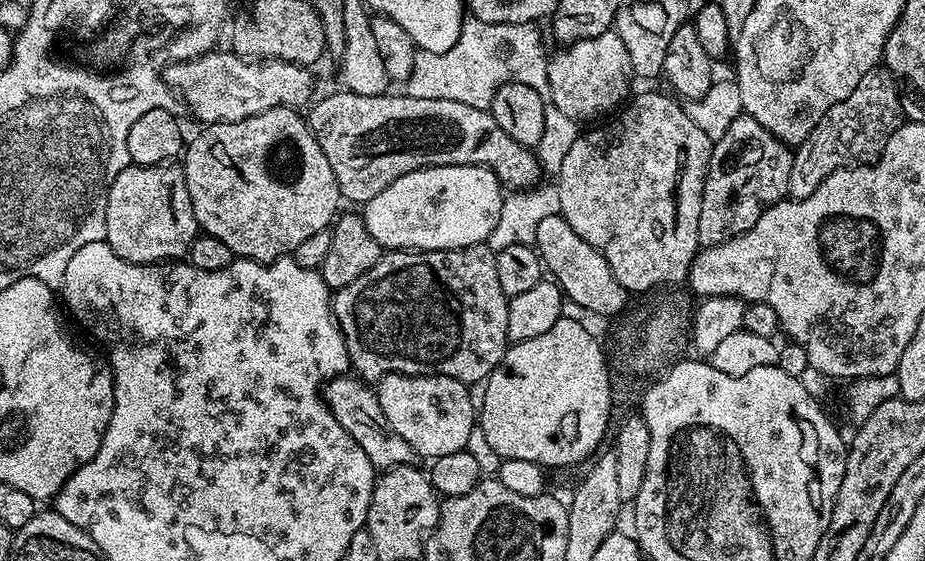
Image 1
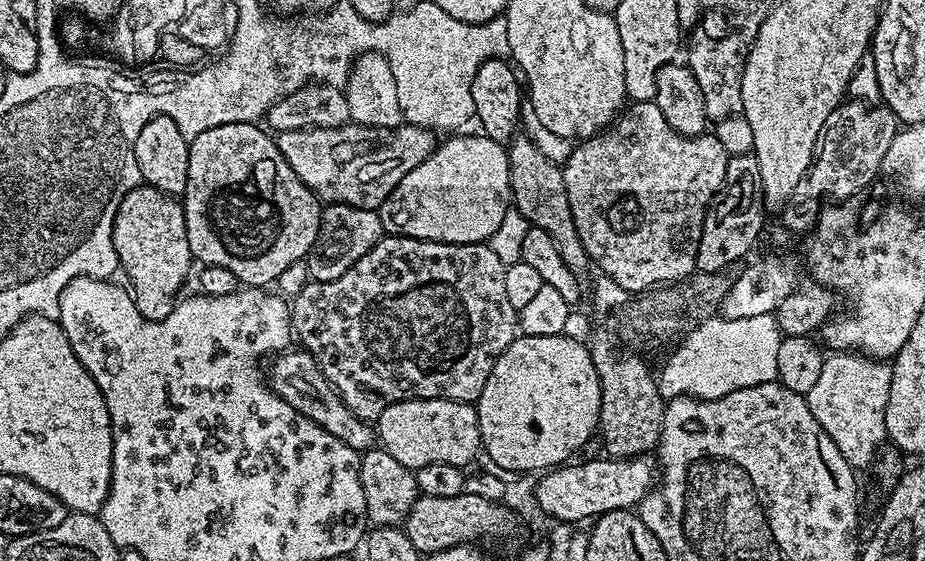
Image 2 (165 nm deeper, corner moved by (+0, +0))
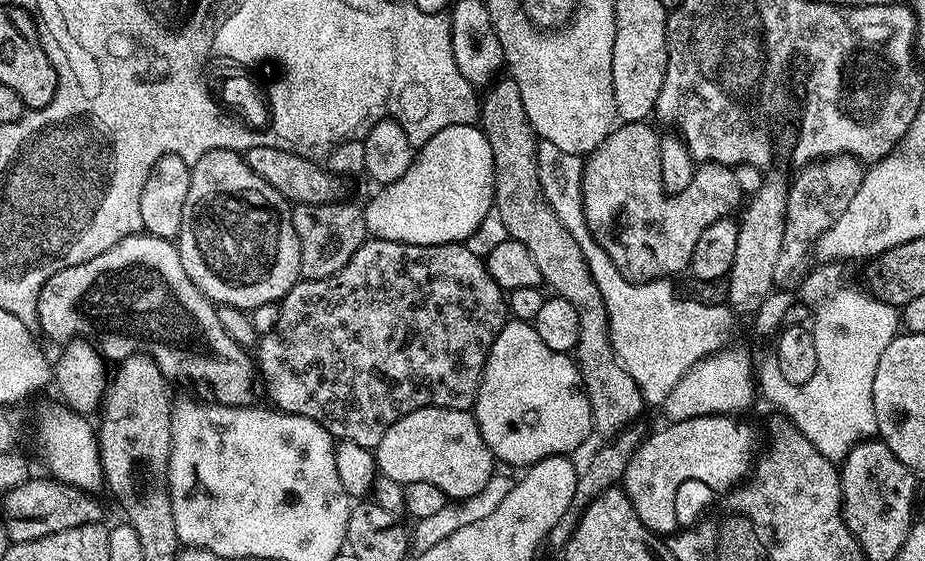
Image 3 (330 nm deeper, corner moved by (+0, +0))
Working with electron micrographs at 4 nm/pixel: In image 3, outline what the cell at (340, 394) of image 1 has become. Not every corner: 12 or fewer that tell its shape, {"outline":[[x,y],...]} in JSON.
{"outline":[[147,234],[58,270],[40,288],[48,336],[123,332],[169,381],[240,406],[258,376]]}

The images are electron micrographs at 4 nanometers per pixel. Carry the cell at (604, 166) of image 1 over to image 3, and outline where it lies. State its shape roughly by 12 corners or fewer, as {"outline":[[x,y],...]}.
{"outline":[[624,122],[587,153],[592,236],[627,280],[672,278],[742,204],[733,169],[662,186],[660,136]]}

